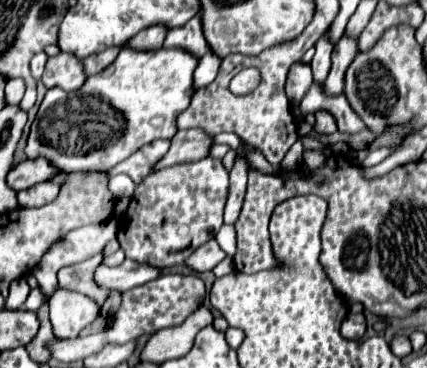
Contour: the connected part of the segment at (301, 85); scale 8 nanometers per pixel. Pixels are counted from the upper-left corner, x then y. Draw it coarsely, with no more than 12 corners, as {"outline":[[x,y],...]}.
{"outline":[[310,64],[290,68],[285,92],[299,104],[313,83]]}

